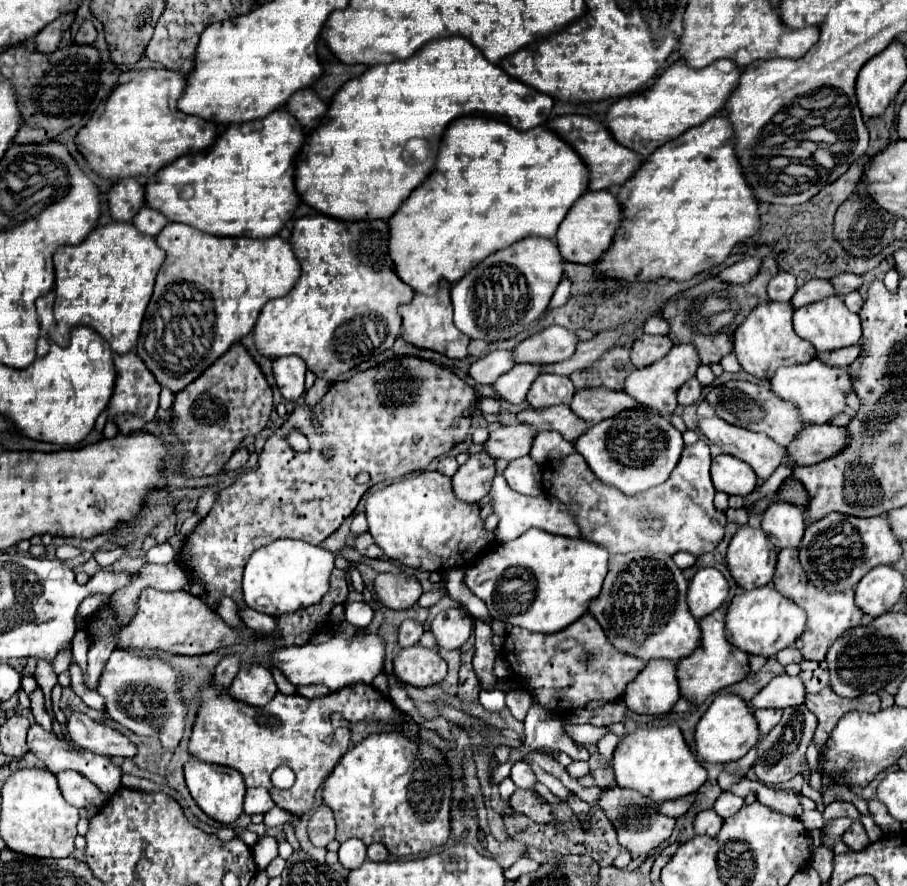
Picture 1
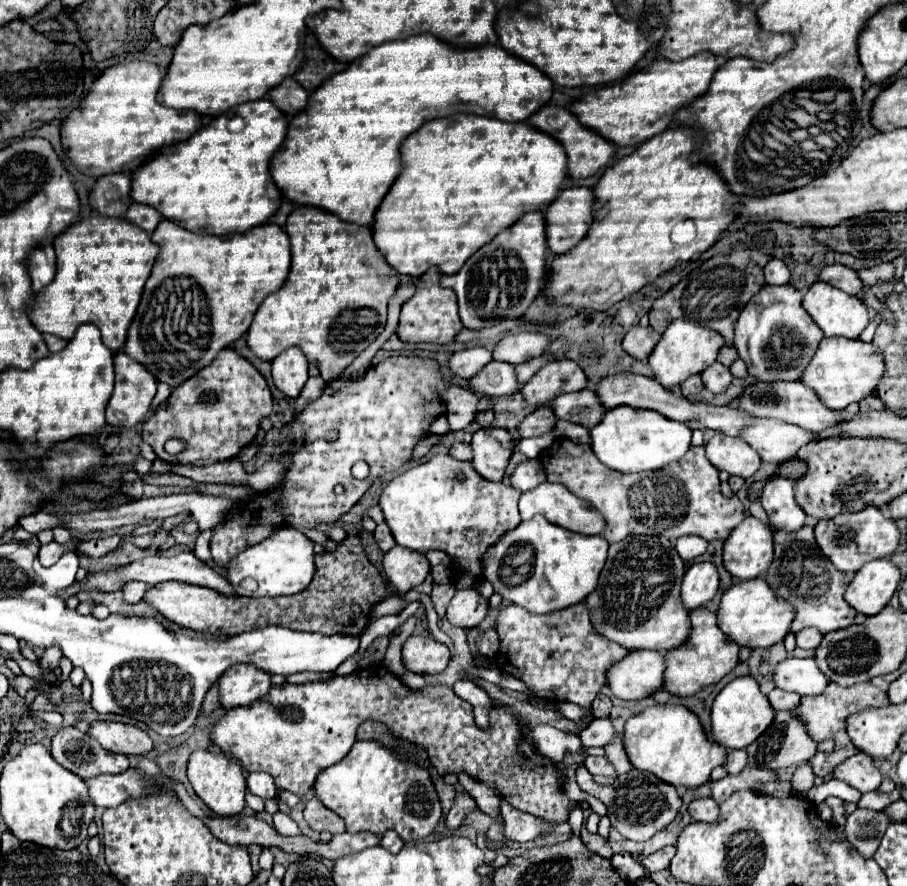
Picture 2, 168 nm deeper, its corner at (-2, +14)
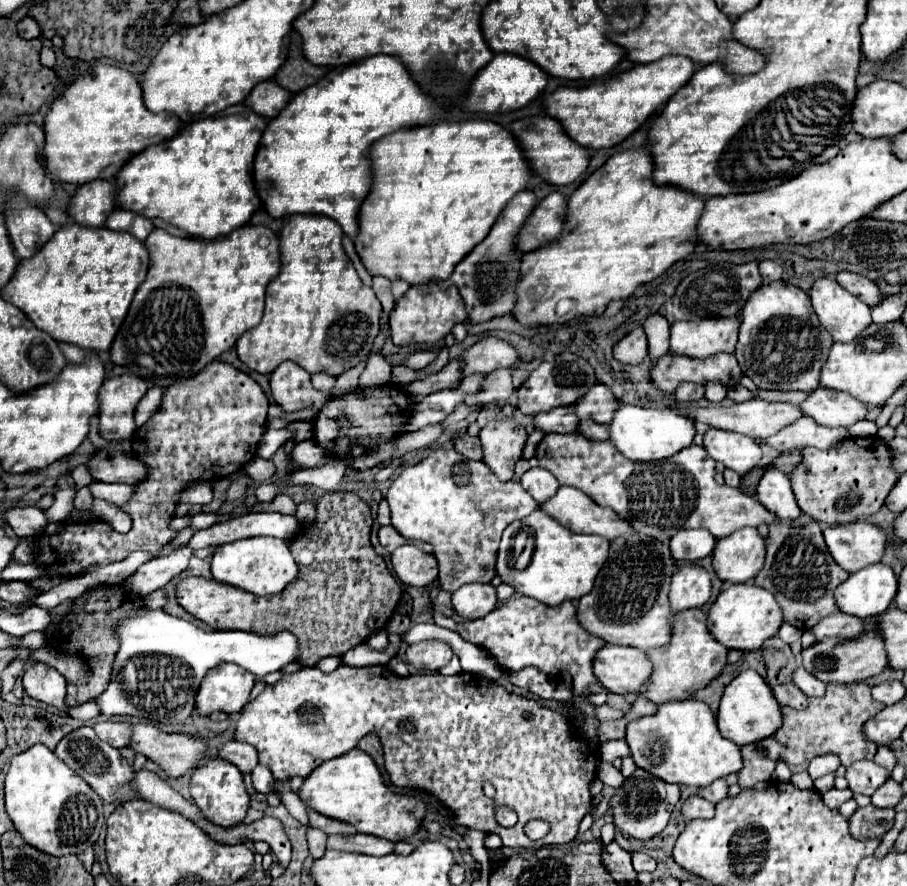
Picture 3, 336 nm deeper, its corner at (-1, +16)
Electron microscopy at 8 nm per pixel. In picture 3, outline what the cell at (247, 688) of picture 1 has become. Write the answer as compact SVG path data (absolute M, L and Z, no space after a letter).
M219 664L213 668L197 694L197 714L207 716L215 710L219 712L241 712L247 704L249 694L255 686L255 676L251 672L243 672L243 668L235 664Z

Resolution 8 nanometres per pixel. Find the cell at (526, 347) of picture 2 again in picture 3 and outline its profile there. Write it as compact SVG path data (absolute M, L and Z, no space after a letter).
M483 338L477 344L473 344L467 354L461 356L465 366L463 374L473 372L493 372L497 368L509 368L519 362L519 352L513 344L501 340L501 338Z

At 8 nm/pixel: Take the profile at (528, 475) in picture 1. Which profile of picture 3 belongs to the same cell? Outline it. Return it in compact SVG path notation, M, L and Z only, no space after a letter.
M537 466L537 468L527 470L527 472L521 476L521 486L523 486L537 502L543 502L543 500L551 498L551 496L557 492L559 482L557 482L557 478L555 478L551 472L547 472L547 470L543 470L543 468Z

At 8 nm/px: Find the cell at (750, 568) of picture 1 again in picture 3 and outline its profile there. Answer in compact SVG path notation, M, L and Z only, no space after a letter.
M751 526L717 540L713 568L723 582L751 582L765 562L765 540Z

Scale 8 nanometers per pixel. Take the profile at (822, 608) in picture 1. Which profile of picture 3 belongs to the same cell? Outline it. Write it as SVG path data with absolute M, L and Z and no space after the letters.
M809 520L803 526L775 522L769 526L765 544L767 560L763 570L755 576L753 584L769 590L775 596L775 600L783 608L785 622L793 624L799 630L809 630L821 618L839 612L839 606L835 604L835 588L849 578L849 572L839 568L839 564L835 564L835 560L831 558L819 522Z

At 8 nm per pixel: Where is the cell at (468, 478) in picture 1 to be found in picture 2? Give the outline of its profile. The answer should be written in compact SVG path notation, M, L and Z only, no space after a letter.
M498 426L480 428L478 432L474 432L472 448L474 448L472 466L476 468L476 472L480 472L480 476L484 476L486 480L502 482L510 456L514 452L510 432Z

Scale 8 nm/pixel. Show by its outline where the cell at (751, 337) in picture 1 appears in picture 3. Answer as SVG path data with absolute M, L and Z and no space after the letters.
M777 280L757 288L743 306L735 356L743 374L747 374L757 388L811 392L819 386L819 372L831 344L833 338L819 324L809 296L801 288Z

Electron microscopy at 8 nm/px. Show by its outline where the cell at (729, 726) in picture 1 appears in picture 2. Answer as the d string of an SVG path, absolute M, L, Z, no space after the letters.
M752 676L734 678L722 688L712 706L712 736L718 744L736 750L750 746L774 720L774 710L768 698L760 692L758 682Z

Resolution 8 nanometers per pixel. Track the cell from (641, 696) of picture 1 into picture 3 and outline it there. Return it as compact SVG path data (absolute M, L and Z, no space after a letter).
M605 644L603 650L595 654L593 672L613 694L639 694L639 688L653 672L653 664L639 648Z

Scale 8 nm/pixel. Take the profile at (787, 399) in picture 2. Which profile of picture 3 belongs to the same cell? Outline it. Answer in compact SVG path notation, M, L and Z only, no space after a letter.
M827 388L813 390L805 402L799 404L803 416L813 418L817 424L835 428L849 426L865 418L867 408L863 402L851 398L845 392L833 392Z

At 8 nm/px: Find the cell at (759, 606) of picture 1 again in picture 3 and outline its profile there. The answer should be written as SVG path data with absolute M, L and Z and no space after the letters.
M729 584L717 600L713 602L707 618L709 632L727 648L737 648L743 652L757 650L769 638L773 638L783 624L783 612L771 592L755 584Z

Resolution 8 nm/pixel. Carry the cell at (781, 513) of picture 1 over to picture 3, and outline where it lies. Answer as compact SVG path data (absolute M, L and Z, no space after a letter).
M767 468L759 486L757 486L757 500L775 514L781 522L795 522L801 516L797 508L789 476L779 472L777 468Z

